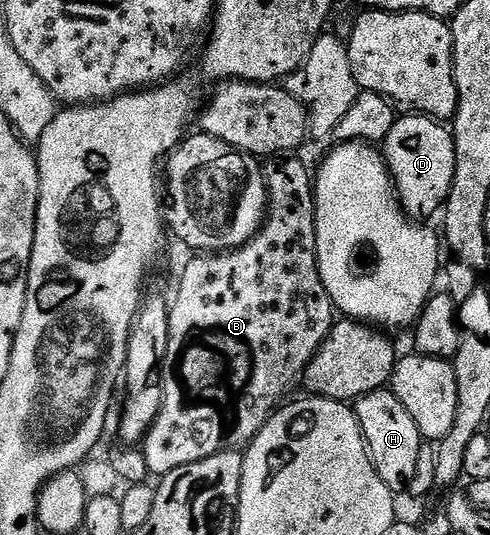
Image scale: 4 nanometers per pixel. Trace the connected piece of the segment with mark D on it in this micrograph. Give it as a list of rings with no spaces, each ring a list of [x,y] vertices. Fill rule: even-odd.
[[[407,113],[396,118],[393,129],[389,129],[381,144],[383,158],[391,171],[395,183],[395,193],[400,204],[412,220],[422,220],[422,215],[431,215],[440,210],[447,202],[447,194],[453,185],[455,172],[455,137],[447,131],[442,122],[429,115]]]

